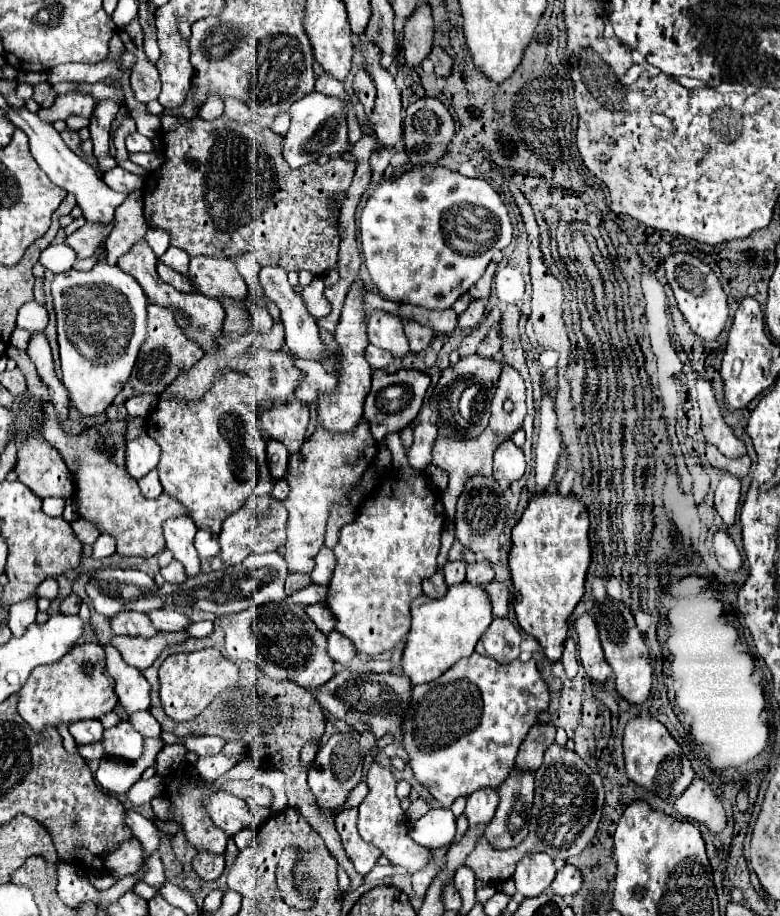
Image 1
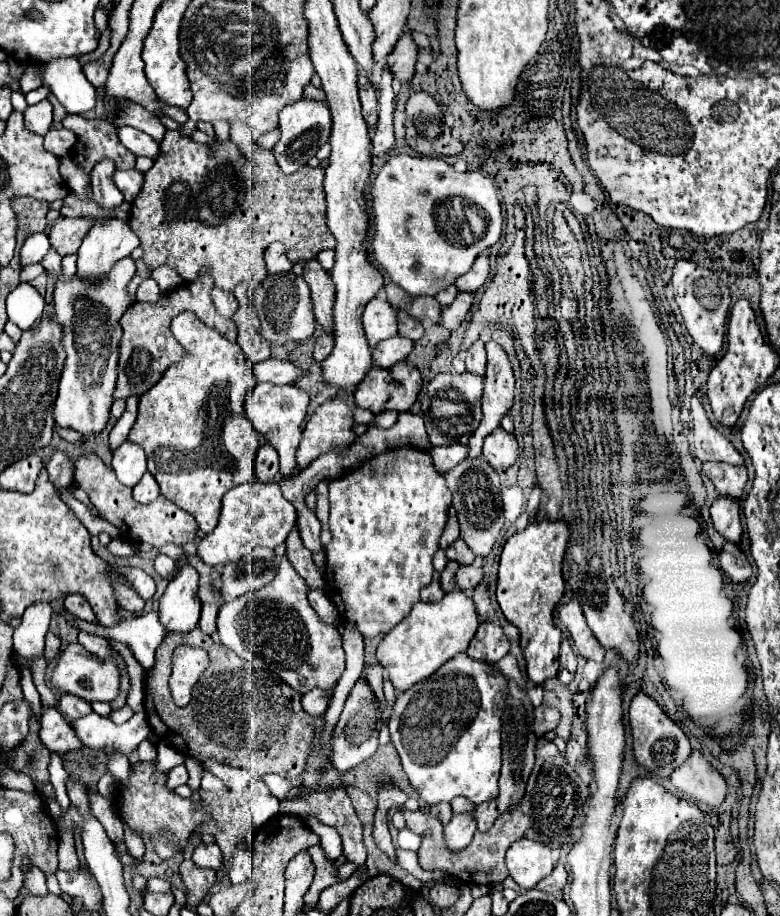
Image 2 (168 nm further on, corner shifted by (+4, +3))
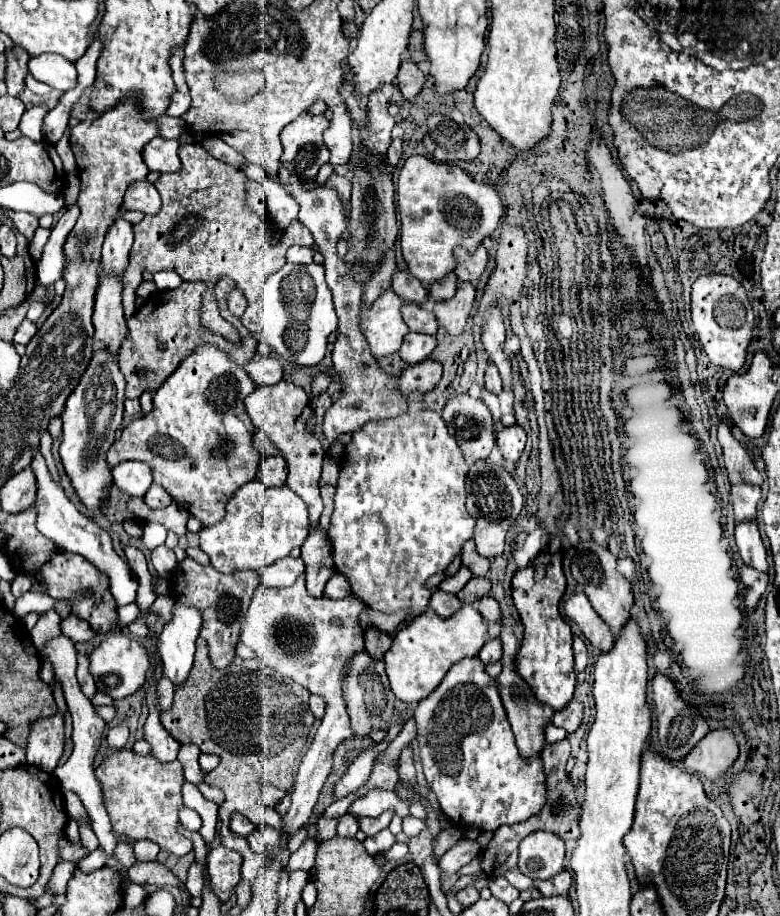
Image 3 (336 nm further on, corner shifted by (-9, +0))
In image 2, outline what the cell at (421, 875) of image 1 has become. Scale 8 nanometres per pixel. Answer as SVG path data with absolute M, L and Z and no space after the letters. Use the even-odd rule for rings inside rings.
M436 804L436 806L430 806L428 812L430 812L432 816L436 816L440 822L450 822L450 818L452 818L450 804Z

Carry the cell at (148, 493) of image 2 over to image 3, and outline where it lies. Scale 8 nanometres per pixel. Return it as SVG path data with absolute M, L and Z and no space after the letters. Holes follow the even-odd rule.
M155 483L155 485L151 485L149 491L145 493L143 501L145 501L151 509L163 509L163 507L167 507L173 499L171 499L171 495L169 495L161 485Z

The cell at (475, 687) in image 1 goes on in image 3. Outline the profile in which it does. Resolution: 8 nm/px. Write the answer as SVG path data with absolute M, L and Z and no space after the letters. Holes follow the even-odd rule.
M479 657L455 663L439 687L413 707L413 719L417 723L417 743L427 785L433 789L443 813L455 825L463 827L475 823L485 831L495 831L501 825L525 821L545 805L541 759L521 759L517 755L515 737L499 697L497 681L485 671L485 663L481 663Z

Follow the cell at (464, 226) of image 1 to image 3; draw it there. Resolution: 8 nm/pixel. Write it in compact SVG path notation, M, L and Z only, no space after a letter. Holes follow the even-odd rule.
M411 155L401 171L397 181L397 209L399 209L399 245L403 259L407 263L409 273L419 279L423 285L433 285L453 273L457 269L457 257L453 255L455 247L463 247L473 253L477 247L483 245L483 239L493 237L497 231L505 207L497 193L497 189L485 181L475 181L469 173L465 173L459 165L453 163L437 163L425 155Z

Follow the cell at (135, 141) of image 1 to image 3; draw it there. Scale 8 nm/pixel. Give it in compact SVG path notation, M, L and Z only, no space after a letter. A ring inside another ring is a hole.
M183 129L183 133L177 139L163 139L163 137L151 139L143 147L145 165L151 171L159 171L159 173L179 171L181 169L179 147L185 145L185 137L187 137L187 143L199 143L205 139L205 133L195 133L191 129Z

